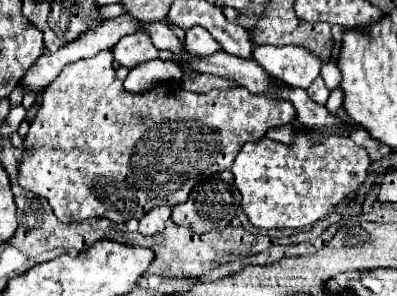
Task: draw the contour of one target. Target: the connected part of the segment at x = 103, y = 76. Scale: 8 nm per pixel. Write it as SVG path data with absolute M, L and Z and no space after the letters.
M103 51L95 57L65 65L65 69L59 73L59 77L45 89L43 93L43 101L39 105L39 111L35 115L35 119L31 121L31 127L23 139L23 159L19 161L19 169L17 169L17 181L23 189L33 191L39 197L45 197L49 201L49 205L53 207L55 215L59 217L59 221L69 223L69 219L75 221L83 221L89 217L107 217L115 223L125 223L131 217L141 219L143 213L147 213L153 207L159 205L177 205L187 201L189 191L207 175L219 173L219 169L229 169L237 157L237 153L241 151L241 147L249 141L259 141L269 129L273 127L283 127L287 123L291 123L291 119L297 117L295 107L291 105L291 101L277 97L277 93L269 91L269 93L261 93L261 95L253 95L249 93L245 87L227 87L227 89L217 89L217 91L207 91L207 93L191 93L181 89L179 85L161 85L161 87L153 87L145 93L129 93L123 89L123 81L117 79L115 69L113 69L113 53L111 51Z

